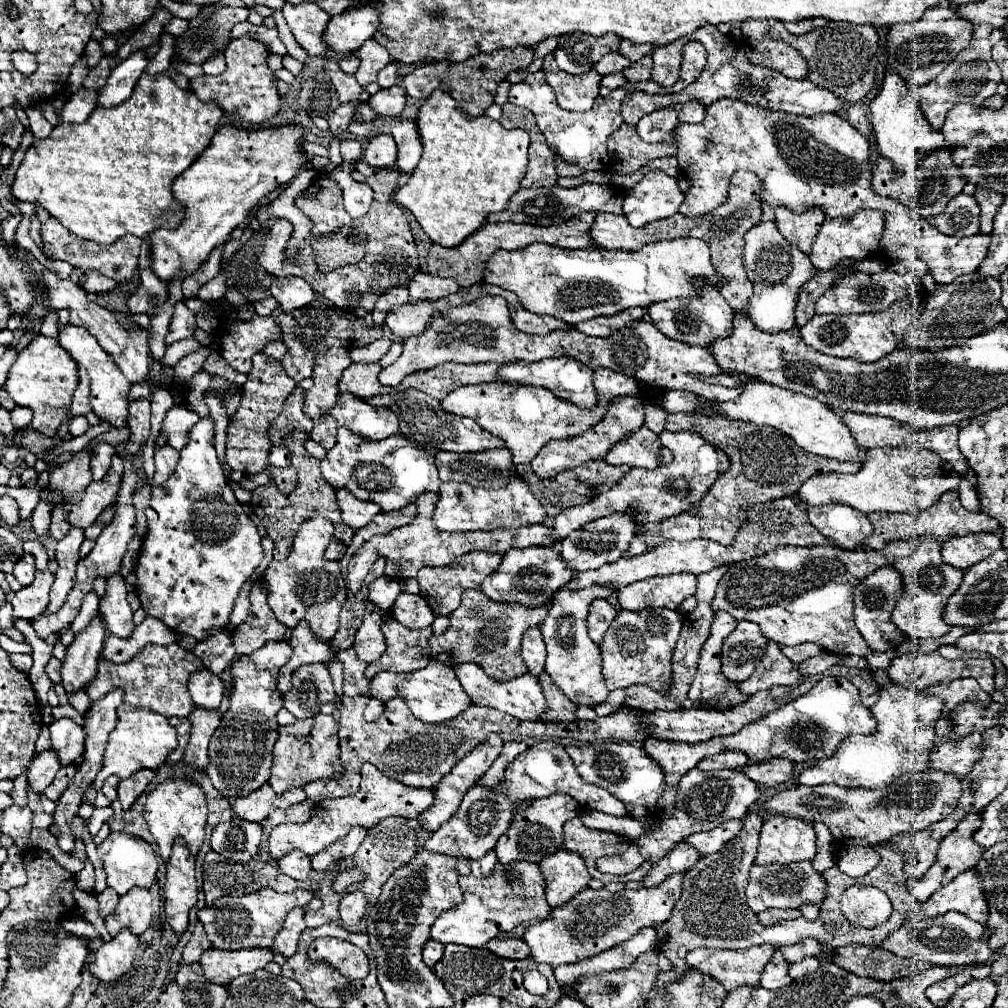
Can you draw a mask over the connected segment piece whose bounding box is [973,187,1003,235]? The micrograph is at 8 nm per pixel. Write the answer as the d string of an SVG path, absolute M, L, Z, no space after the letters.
M975 187L975 193L973 193L975 201L979 203L980 211L980 231L983 235L989 235L993 229L993 219L995 213L997 213L997 207L999 207L999 201L1003 199L1001 193L997 191L989 191L989 189L983 189L983 187Z

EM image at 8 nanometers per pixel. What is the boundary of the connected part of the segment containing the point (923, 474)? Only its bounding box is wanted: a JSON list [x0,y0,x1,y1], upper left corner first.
[797,447,963,513]

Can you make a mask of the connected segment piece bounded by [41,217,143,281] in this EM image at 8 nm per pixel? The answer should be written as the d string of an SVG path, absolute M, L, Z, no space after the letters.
M51 217L49 223L43 225L41 243L43 243L43 253L45 253L47 259L61 259L61 261L67 261L69 265L85 271L85 273L95 269L95 271L111 277L113 281L127 281L135 273L139 247L143 243L143 239L139 239L135 235L125 235L125 237L117 239L117 243L113 243L113 245L99 245L99 243L93 243L93 241L87 241L87 239L81 239L81 237L73 235L57 219Z

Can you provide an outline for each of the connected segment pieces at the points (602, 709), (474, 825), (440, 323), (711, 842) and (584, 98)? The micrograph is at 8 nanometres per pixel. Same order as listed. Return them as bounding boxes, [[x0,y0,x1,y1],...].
[[593,689,625,715],[425,741,627,861],[379,295,737,399],[685,821,741,855],[543,55,599,111]]

